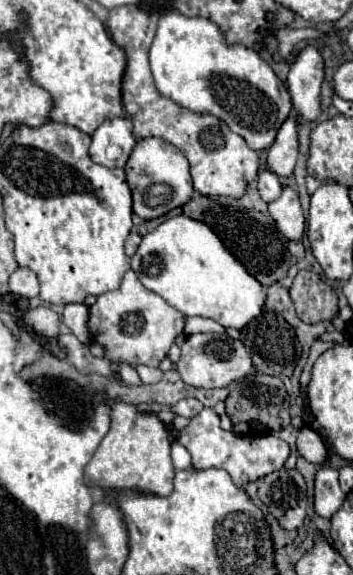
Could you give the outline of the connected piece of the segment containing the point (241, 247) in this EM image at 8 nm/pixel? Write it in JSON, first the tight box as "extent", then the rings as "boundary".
{"extent":[178,194,290,286],"boundary":[[[194,194],[178,214],[204,220],[204,224],[208,224],[220,236],[220,240],[224,240],[224,246],[236,256],[236,260],[240,260],[240,264],[244,264],[244,268],[248,268],[248,272],[252,272],[252,276],[256,276],[262,286],[276,284],[286,276],[290,268],[290,256],[286,248],[288,240],[270,224],[266,214],[246,208],[234,210],[234,206],[226,206],[218,198],[206,198],[202,194]]]}

